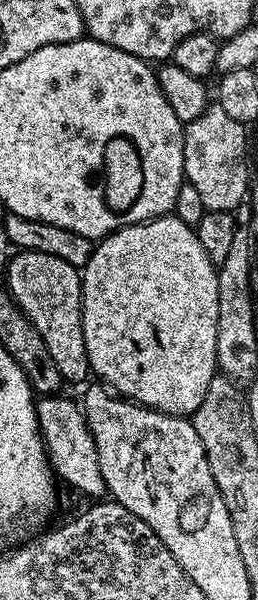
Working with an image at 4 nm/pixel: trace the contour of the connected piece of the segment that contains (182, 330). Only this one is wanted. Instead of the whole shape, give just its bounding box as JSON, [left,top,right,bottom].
[80,216,220,416]

